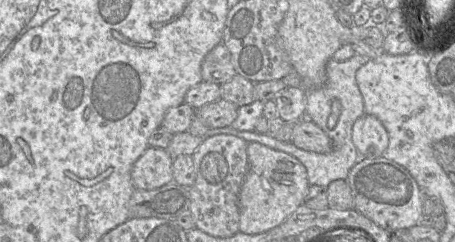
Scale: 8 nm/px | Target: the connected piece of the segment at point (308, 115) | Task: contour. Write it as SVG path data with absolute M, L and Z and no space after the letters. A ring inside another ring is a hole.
M355 55L346 61L329 60L326 66L327 79L321 87L308 90L306 99L306 111L303 119L308 119L318 125L327 133L333 143L333 148L327 153L315 153L297 148L291 142L279 141L266 134L258 134L254 131L238 131L230 126L209 129L204 140L217 134L234 135L248 143L257 142L273 150L285 152L299 160L306 168L308 182L311 186L327 187L335 180L345 180L350 169L359 161L360 156L352 142L352 128L354 123L364 115L364 102L362 94L356 82L356 72L369 62L368 57Z

